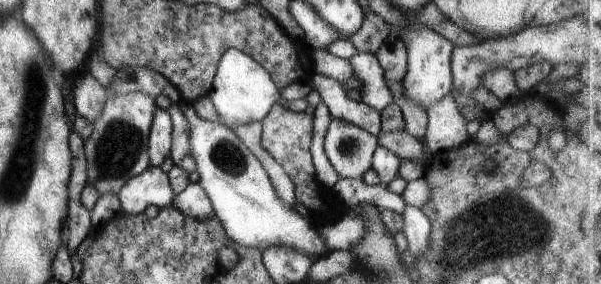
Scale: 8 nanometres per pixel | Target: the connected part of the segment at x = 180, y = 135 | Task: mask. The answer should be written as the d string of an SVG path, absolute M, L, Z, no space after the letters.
M171 102L167 112L171 119L170 159L173 165L190 173L195 170L195 161L190 153L188 122L181 112L179 102Z

